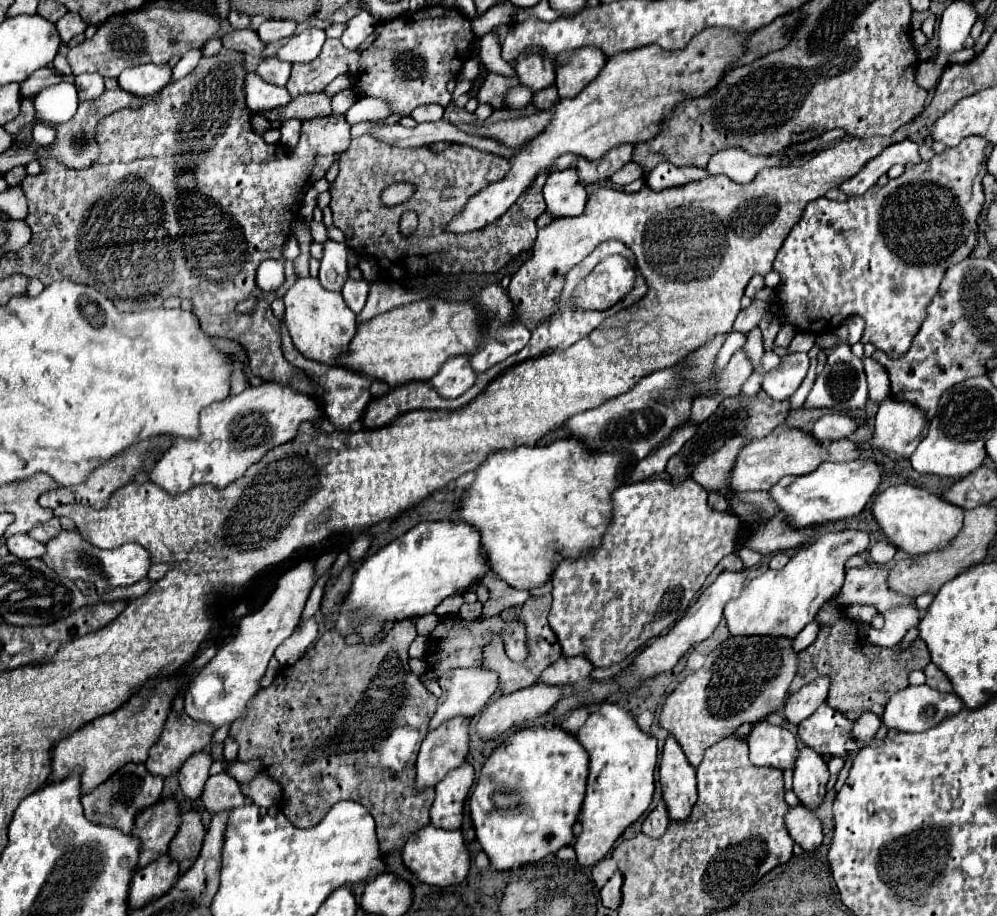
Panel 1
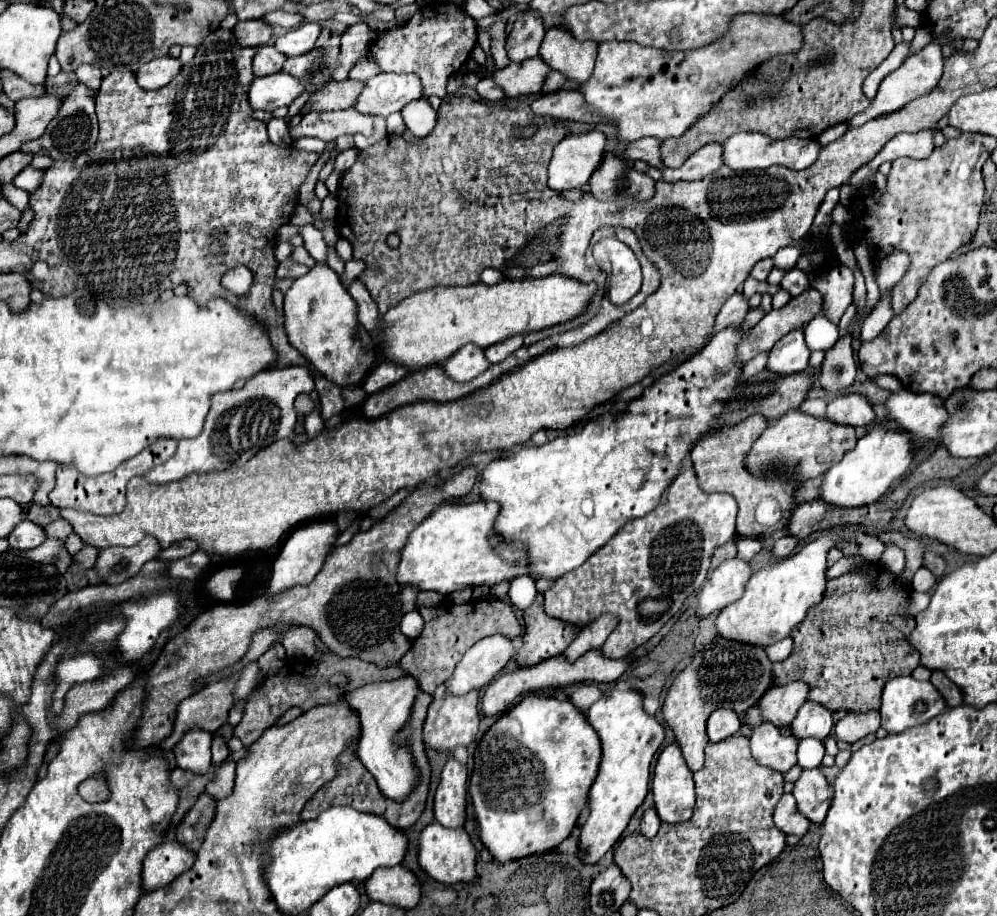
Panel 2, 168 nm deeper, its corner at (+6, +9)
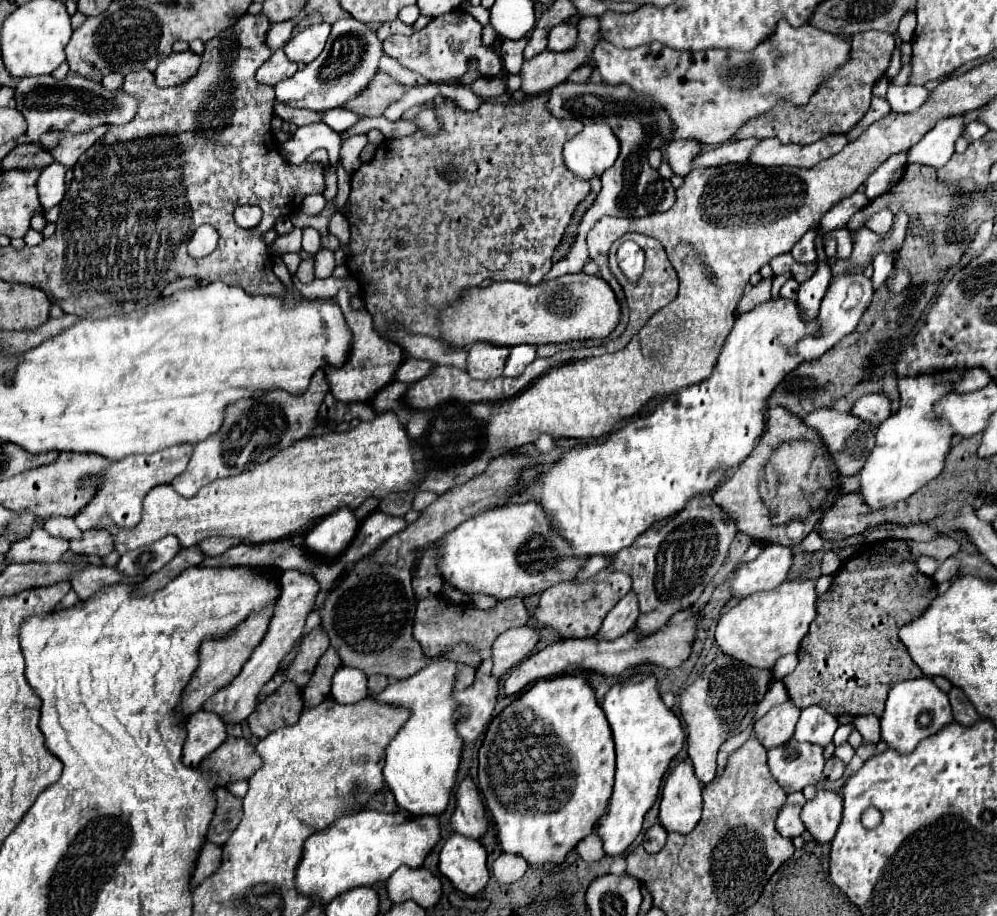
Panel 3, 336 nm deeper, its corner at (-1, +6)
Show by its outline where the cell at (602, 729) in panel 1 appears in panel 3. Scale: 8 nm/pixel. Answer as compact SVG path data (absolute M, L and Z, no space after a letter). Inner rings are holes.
M619 682L605 694L601 706L605 706L603 710L615 740L617 774L609 810L595 832L603 840L605 854L617 856L623 854L641 832L643 816L655 804L661 778L667 772L669 762L679 754L685 732L679 718L661 702L657 682Z

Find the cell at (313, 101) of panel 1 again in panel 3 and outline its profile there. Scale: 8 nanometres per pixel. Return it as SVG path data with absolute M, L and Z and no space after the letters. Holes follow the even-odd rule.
M377 72L373 80L367 84L367 88L361 90L353 100L345 102L343 108L359 116L381 116L383 110L391 102L395 102L395 98L399 98L399 90L403 90L399 82L395 82L383 72Z

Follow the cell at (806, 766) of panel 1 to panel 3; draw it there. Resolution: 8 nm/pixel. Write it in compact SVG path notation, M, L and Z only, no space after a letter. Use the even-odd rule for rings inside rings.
M817 790L801 810L801 820L817 842L831 842L841 822L843 798L831 790Z

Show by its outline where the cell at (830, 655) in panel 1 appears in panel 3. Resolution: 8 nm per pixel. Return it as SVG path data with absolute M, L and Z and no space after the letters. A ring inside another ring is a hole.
M901 540L877 542L871 548L853 556L835 574L831 588L819 596L819 614L815 622L809 626L809 632L805 634L799 646L799 664L795 672L791 672L781 680L787 688L789 700L797 708L819 704L833 716L873 714L881 718L885 710L887 692L891 690L891 686L895 686L895 682L923 676L923 672L911 660L905 644L899 640L897 634L905 624L917 620L919 614L923 614L929 608L935 596L937 596L937 584L915 568L915 558Z

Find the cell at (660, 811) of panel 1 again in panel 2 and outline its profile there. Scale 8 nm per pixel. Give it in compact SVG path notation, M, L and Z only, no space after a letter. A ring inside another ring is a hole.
M648 809L648 811L644 813L644 817L642 817L642 825L640 825L642 835L644 835L644 837L648 837L648 839L652 839L652 837L658 833L660 823L662 823L662 821L660 821L660 817L658 817L656 809Z

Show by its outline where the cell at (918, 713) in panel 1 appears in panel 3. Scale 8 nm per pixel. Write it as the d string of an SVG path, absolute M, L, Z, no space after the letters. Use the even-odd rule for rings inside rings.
M915 678L907 682L897 682L887 698L885 712L881 716L881 738L899 752L911 752L923 738L929 738L941 730L941 726L953 720L947 694L939 690L929 678Z

